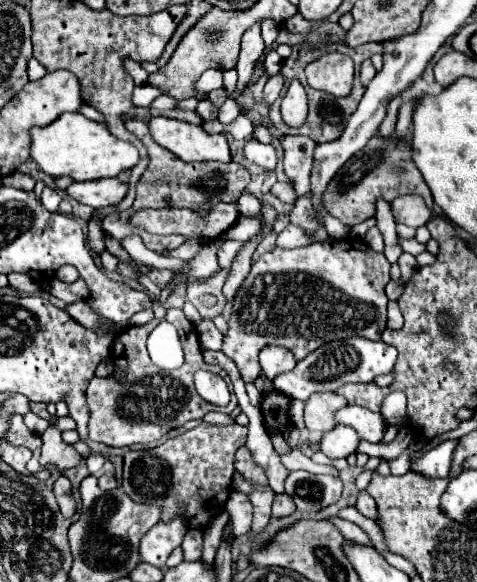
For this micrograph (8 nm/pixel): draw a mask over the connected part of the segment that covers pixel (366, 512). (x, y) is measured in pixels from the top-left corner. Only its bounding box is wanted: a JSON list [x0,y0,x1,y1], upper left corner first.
[356,491,378,519]

